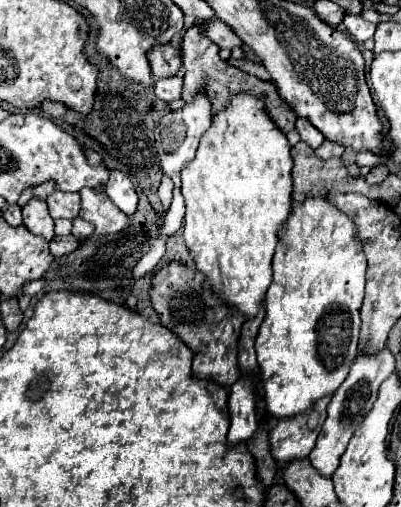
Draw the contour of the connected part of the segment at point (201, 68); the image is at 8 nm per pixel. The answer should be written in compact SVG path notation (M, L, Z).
M196 23L192 27L186 29L184 33L184 39L182 39L182 61L184 61L184 89L182 89L182 101L184 103L190 103L194 101L194 97L198 93L204 93L210 103L212 103L212 115L218 115L220 111L224 111L228 105L230 105L230 97L238 95L238 93L250 93L254 95L256 99L264 101L266 105L266 113L270 115L270 119L276 123L276 127L282 131L282 133L290 133L294 131L294 121L298 119L294 115L294 111L280 99L276 87L270 83L270 81L260 81L258 77L252 77L244 71L240 71L238 67L230 65L228 61L222 61L220 55L218 55L220 47L210 41L206 35L204 35L204 27L202 23Z

